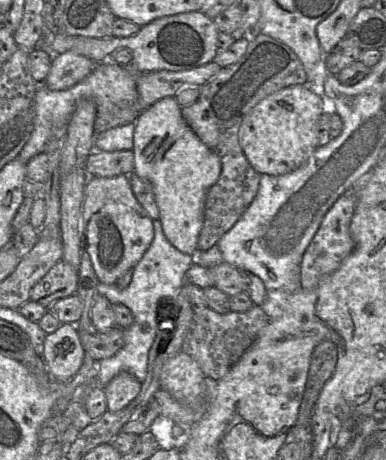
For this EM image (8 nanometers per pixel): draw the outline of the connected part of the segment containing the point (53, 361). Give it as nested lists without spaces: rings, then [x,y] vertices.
[[[63,323],[55,332],[47,334],[41,358],[52,379],[59,382],[72,379],[84,359],[84,349],[76,325]]]

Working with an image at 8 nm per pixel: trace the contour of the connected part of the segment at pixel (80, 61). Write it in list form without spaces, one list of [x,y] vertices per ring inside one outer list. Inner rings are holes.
[[[70,51],[54,55],[50,72],[44,84],[53,91],[70,88],[90,75],[97,64],[83,55]]]

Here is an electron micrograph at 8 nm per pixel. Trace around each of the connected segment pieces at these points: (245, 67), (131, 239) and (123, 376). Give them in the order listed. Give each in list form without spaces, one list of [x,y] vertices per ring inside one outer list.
[[[260,32],[250,35],[241,59],[223,67],[200,89],[198,99],[181,107],[181,114],[198,138],[221,160],[221,173],[207,194],[204,224],[198,237],[197,249],[207,251],[241,218],[255,198],[260,175],[246,158],[238,138],[244,116],[267,96],[289,86],[304,85],[307,74],[295,52],[286,44]]]
[[[129,175],[114,177],[89,177],[84,190],[81,214],[82,249],[91,259],[98,280],[104,284],[115,284],[129,269],[134,268],[149,248],[154,238],[153,220],[136,199]]]
[[[120,372],[103,387],[109,412],[118,412],[131,403],[141,390],[141,383],[128,373]]]

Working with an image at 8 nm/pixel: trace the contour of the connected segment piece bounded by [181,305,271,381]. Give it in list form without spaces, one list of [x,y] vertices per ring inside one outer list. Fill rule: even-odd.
[[[257,305],[245,312],[230,311],[226,314],[220,314],[208,307],[203,308],[194,312],[181,351],[198,364],[206,377],[218,381],[238,362],[270,320],[264,310]]]

